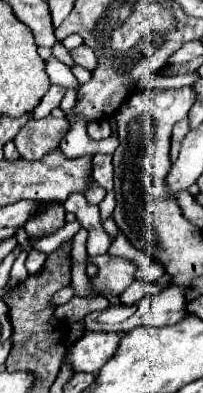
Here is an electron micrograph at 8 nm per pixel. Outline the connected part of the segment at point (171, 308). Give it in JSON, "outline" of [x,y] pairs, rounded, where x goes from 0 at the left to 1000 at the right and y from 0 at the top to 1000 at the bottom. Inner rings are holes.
{"outline":[[[837,725],[808,735],[749,735],[749,746],[709,751],[670,771],[670,796],[581,827],[502,827],[473,817],[493,796],[433,796],[414,807],[424,842],[522,842],[522,847],[591,847],[650,842],[690,827],[739,832],[828,832],[867,827],[916,802],[916,735]]]}

